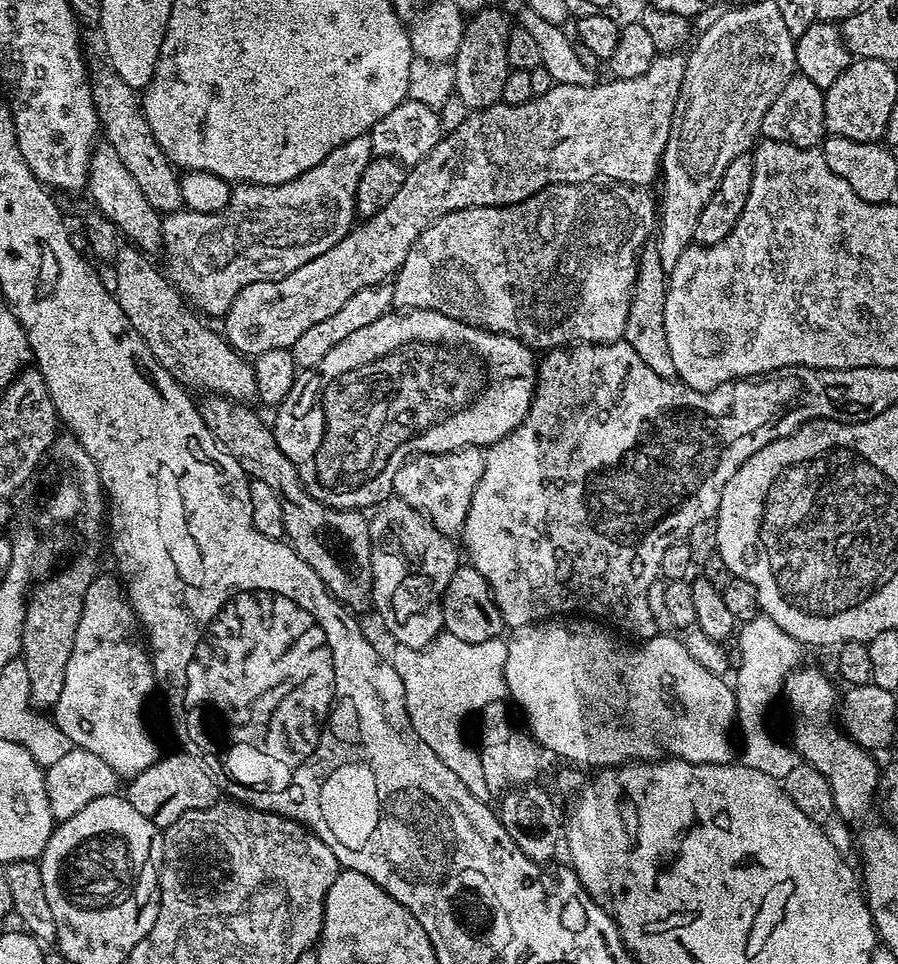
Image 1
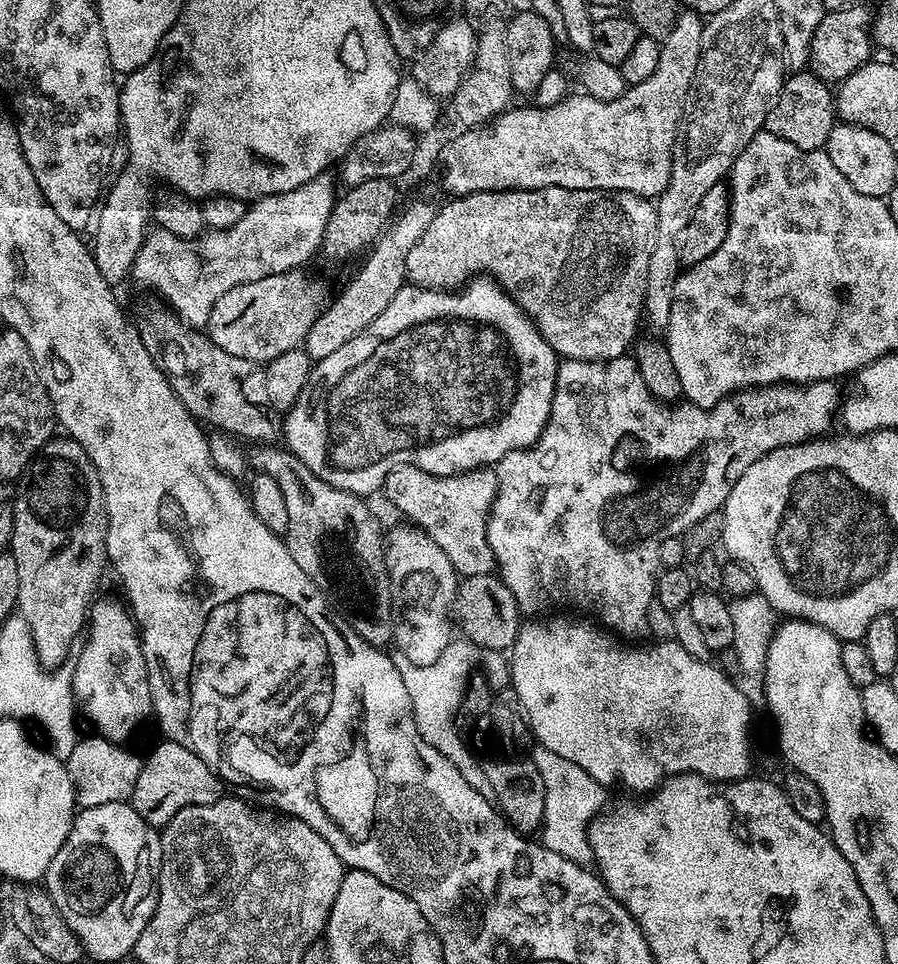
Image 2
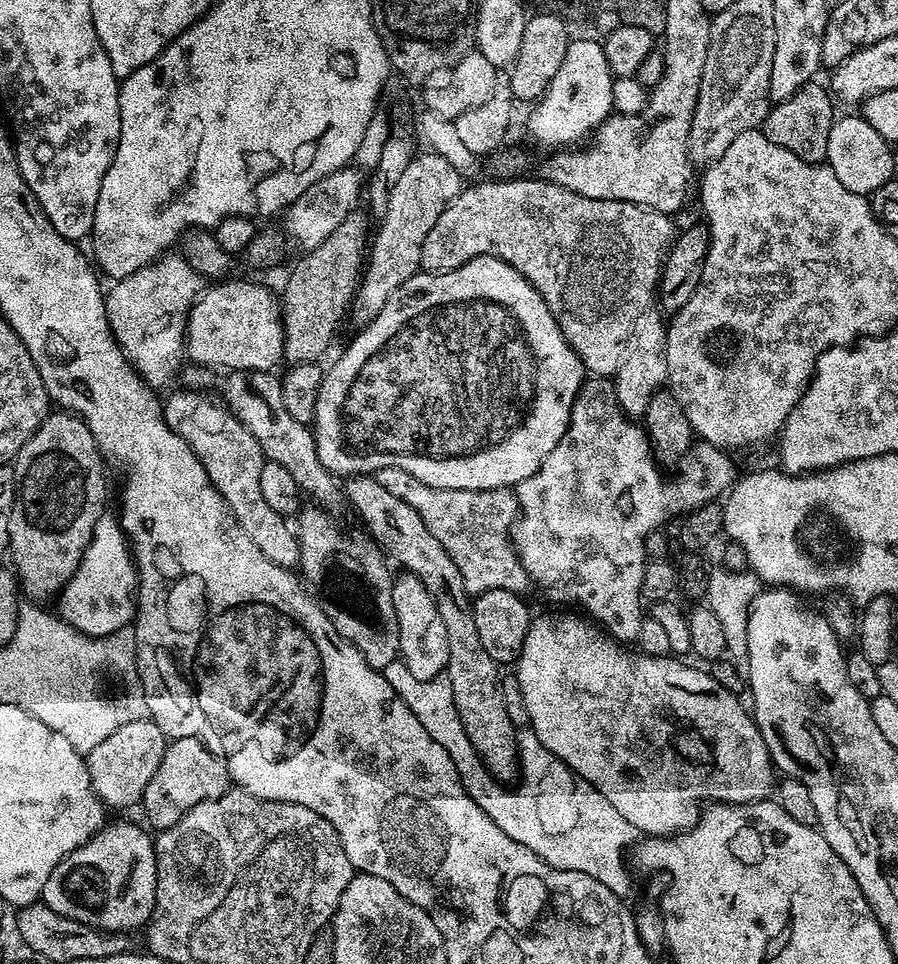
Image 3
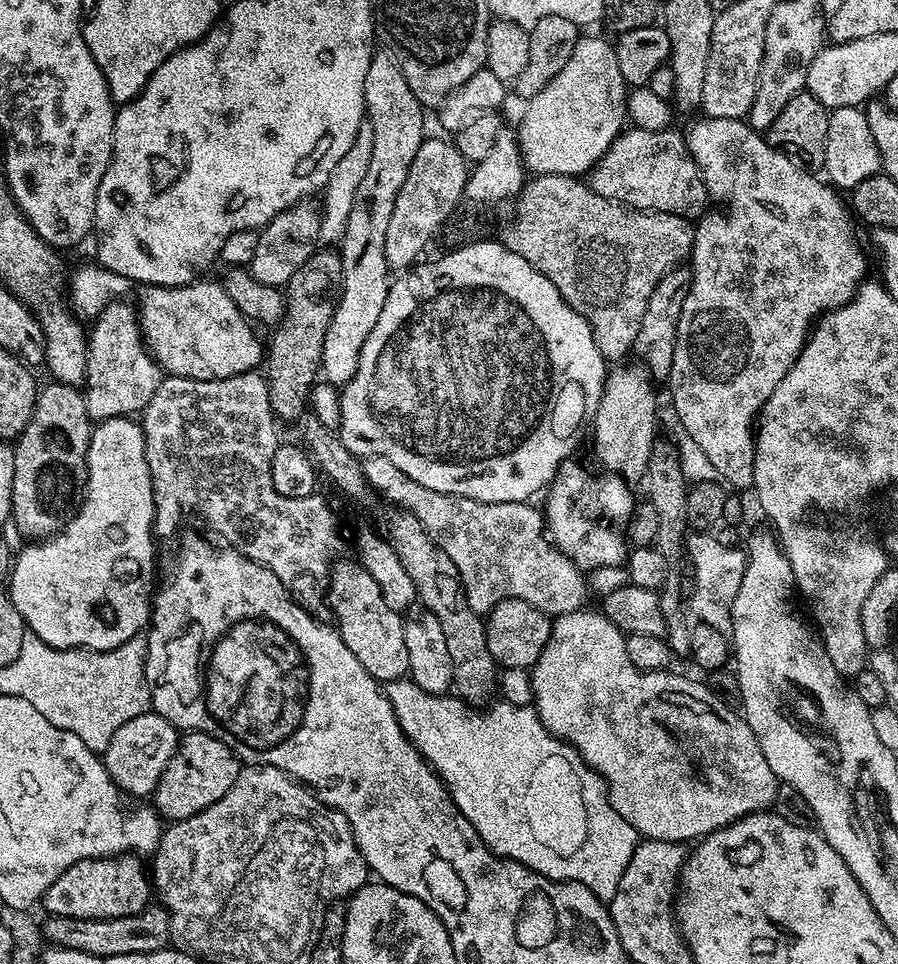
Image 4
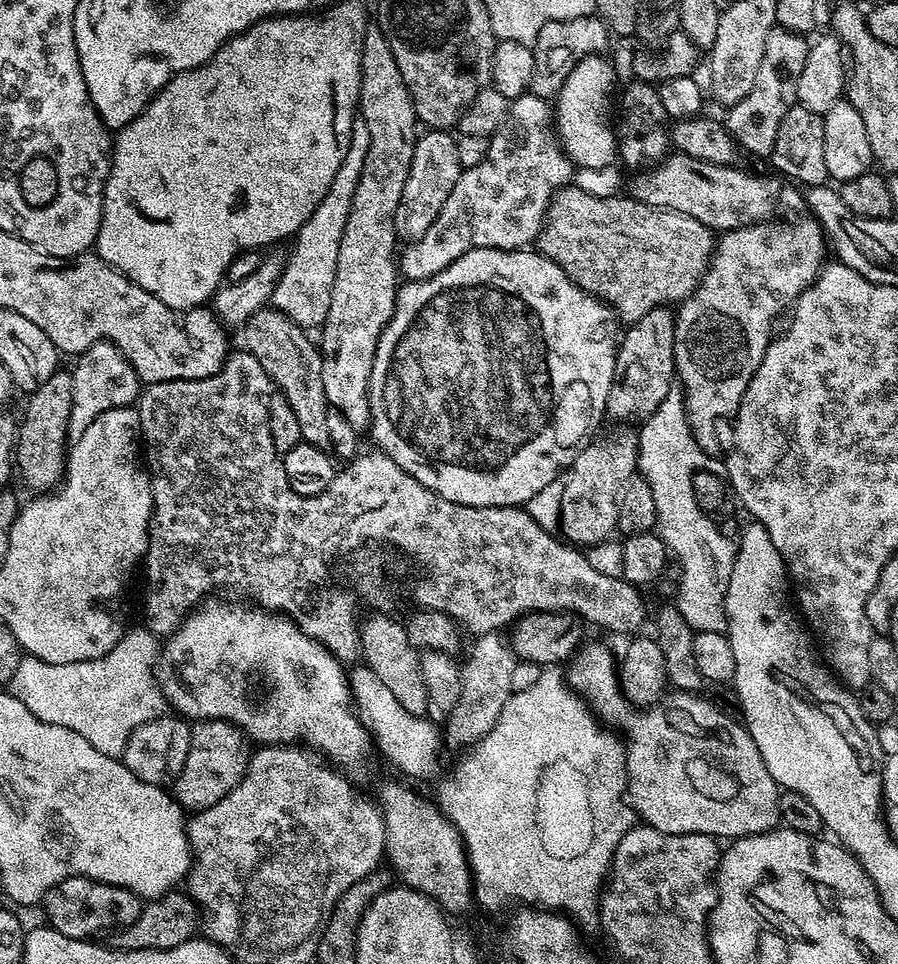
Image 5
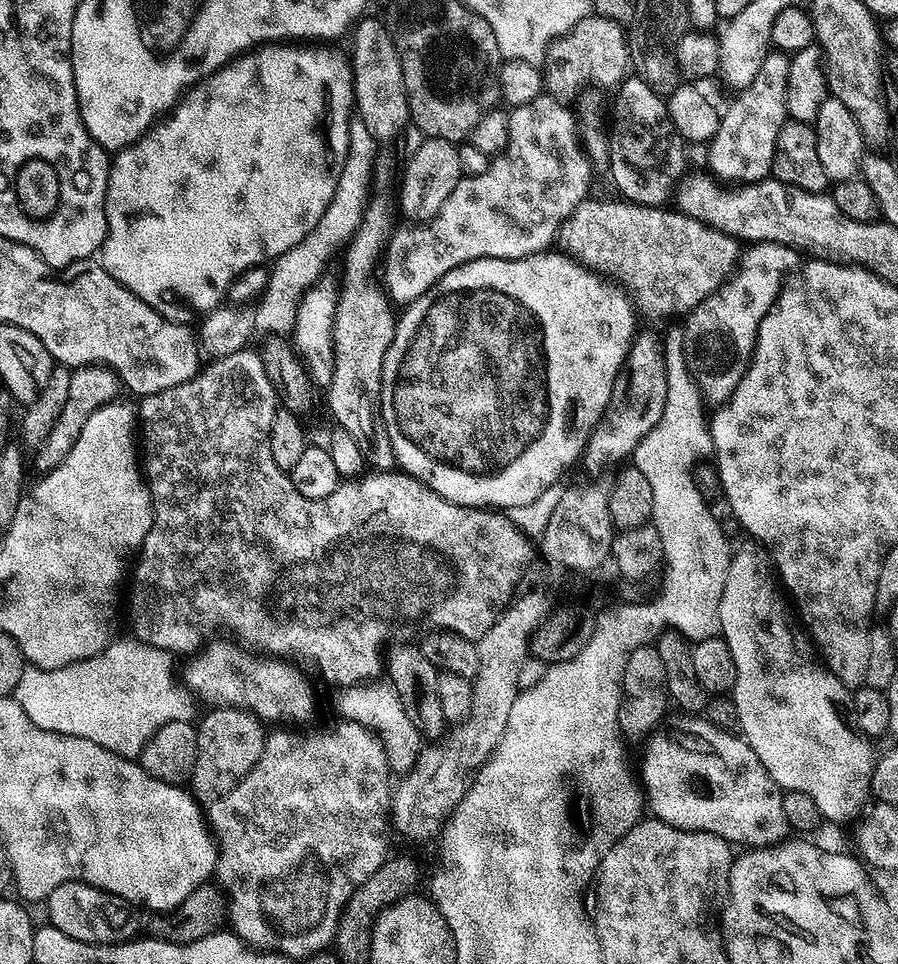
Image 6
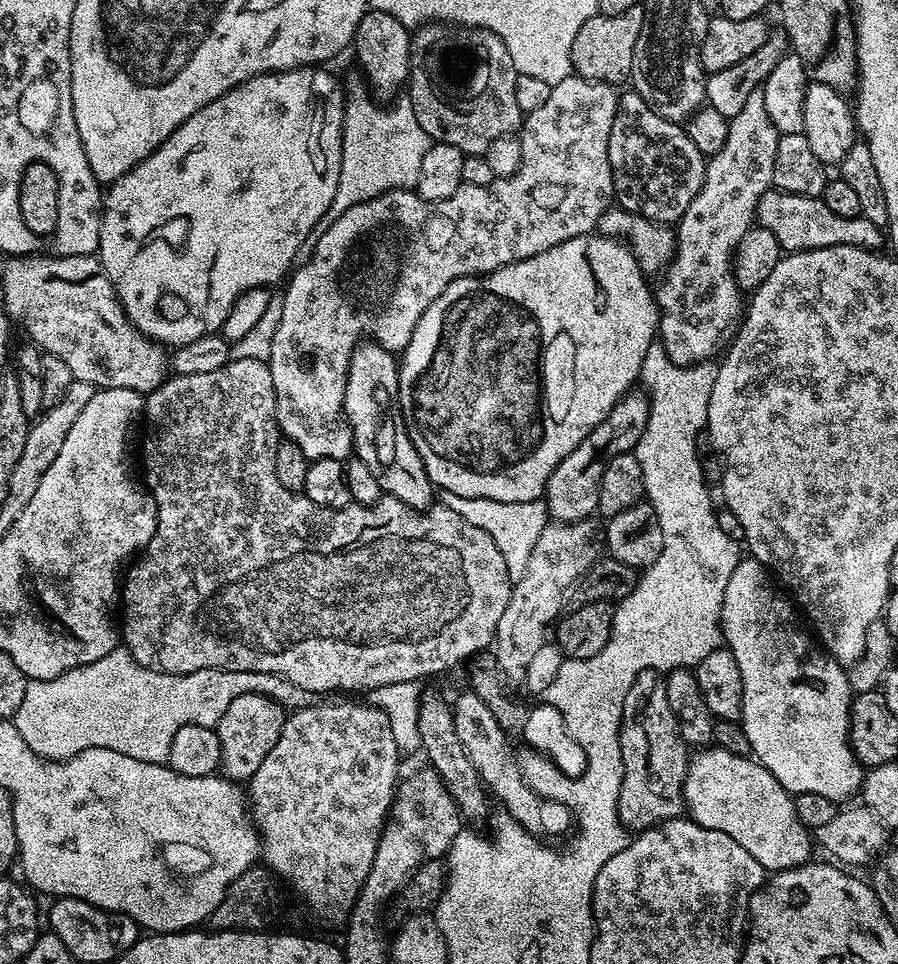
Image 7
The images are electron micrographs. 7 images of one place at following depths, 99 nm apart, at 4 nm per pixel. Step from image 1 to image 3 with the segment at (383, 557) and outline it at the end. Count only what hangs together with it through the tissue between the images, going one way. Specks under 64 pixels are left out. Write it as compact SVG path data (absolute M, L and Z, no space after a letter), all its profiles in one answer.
M411 574L400 575L397 575L392 582L394 614L398 618L400 635L399 659L403 660L406 670L410 670L414 678L432 680L448 667L450 642L446 638L446 625L442 622L442 614L438 614L438 606L430 590L422 581Z

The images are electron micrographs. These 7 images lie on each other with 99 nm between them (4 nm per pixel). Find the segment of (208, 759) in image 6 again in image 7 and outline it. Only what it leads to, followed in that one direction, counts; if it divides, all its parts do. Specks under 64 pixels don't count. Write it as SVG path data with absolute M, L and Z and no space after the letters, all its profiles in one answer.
M242 694L242 698L234 698L230 702L230 707L226 709L226 714L217 722L215 730L220 739L220 767L219 771L227 779L237 782L251 781L252 775L266 762L270 750L274 750L274 742L282 734L282 726L286 719L286 709L280 705L280 701L270 699L267 694Z

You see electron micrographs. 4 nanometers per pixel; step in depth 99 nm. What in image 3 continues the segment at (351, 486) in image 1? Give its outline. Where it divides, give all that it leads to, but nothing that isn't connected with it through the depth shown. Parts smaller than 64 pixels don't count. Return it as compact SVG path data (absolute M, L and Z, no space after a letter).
M479 256L448 272L417 272L402 282L402 286L398 286L398 290L386 298L386 306L382 306L376 317L361 328L364 329L345 346L344 353L332 365L327 365L310 425L322 466L326 466L326 470L330 470L337 478L375 474L384 468L397 468L404 464L402 470L414 474L414 478L426 482L426 486L438 486L446 490L512 488L530 478L530 474L542 466L546 454L550 454L550 450L562 442L572 417L574 402L586 383L584 364L568 345L540 291L518 270L514 270L514 266L496 256Z

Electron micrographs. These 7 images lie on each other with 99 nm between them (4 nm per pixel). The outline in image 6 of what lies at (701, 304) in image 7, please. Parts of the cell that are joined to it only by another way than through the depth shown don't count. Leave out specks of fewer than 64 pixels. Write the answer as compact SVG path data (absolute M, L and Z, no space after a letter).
M769 51L768 57L758 70L758 75L754 77L754 82L739 89L735 93L736 101L728 109L723 109L718 130L706 145L709 168L707 171L717 181L741 186L769 179L778 134L788 116L785 92L788 89L789 74L789 57L781 51Z

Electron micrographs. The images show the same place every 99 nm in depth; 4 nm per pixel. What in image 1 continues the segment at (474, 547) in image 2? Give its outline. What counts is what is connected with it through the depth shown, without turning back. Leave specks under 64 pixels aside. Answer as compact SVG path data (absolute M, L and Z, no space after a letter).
M469 446L446 453L418 453L402 462L394 474L392 490L395 499L414 506L414 510L432 522L442 534L456 538L464 531L466 514L470 510L470 498L482 478L484 452Z

